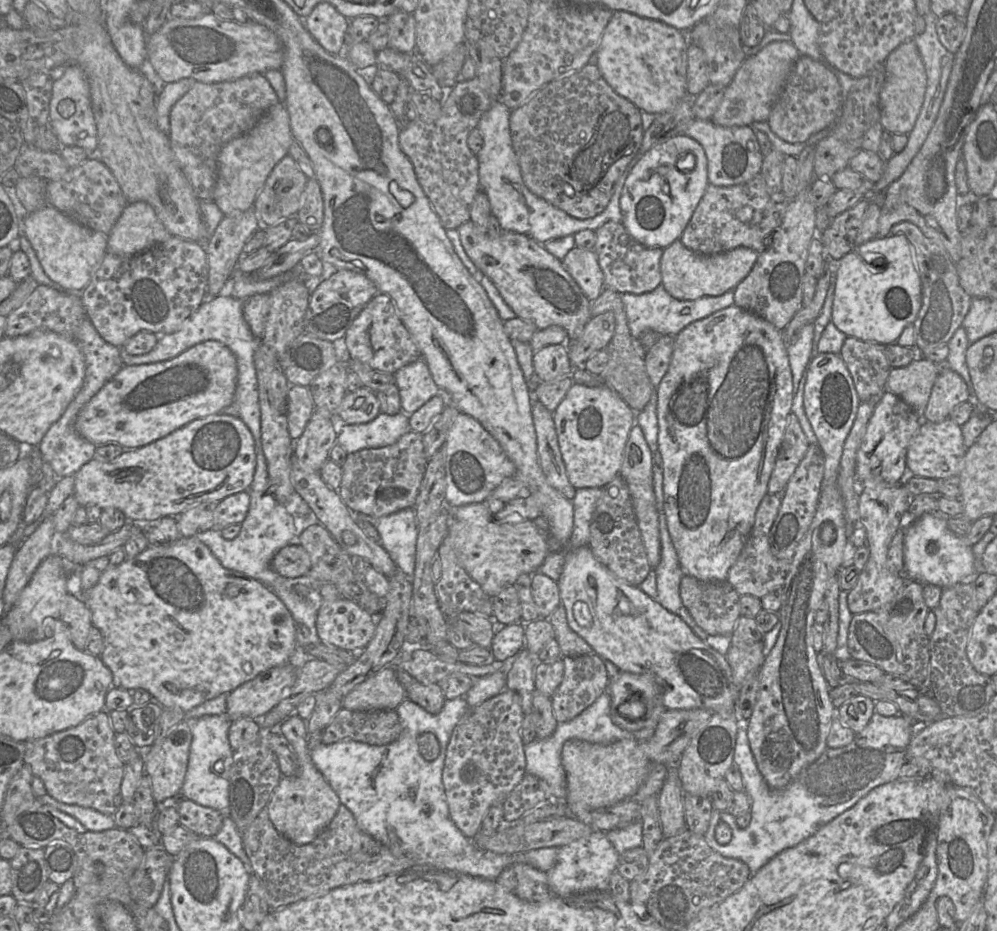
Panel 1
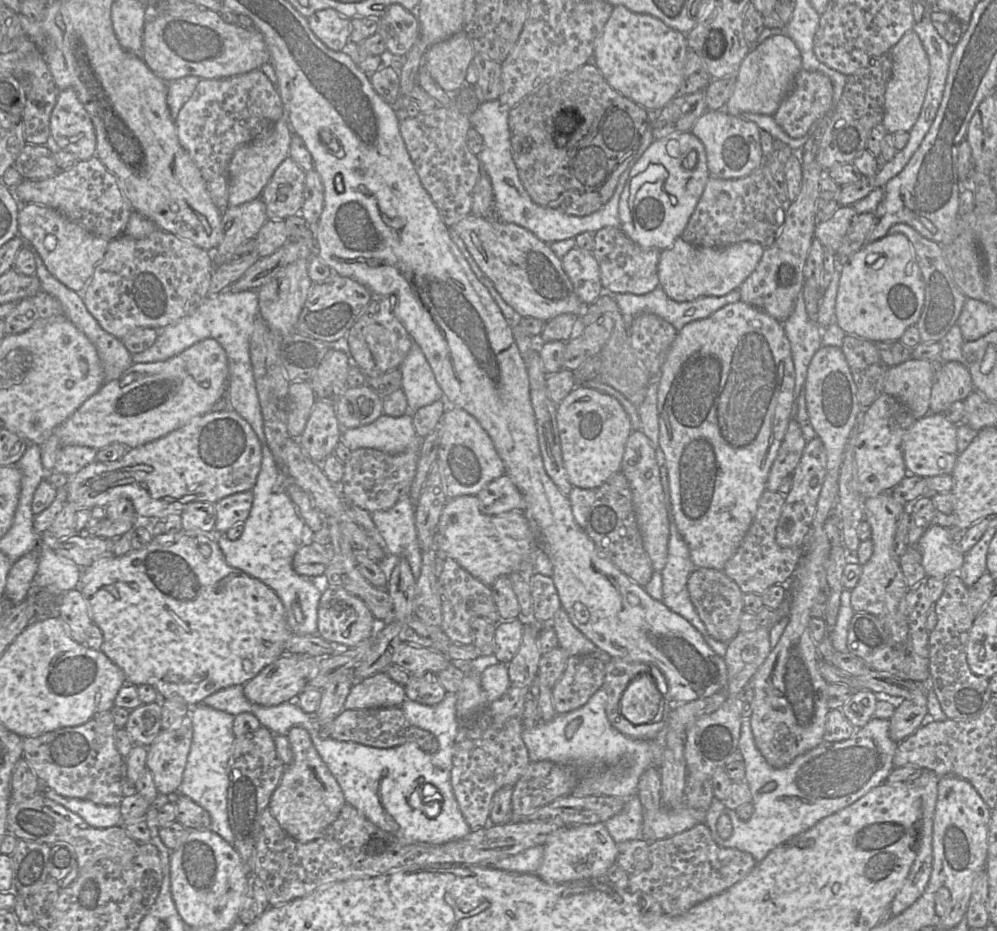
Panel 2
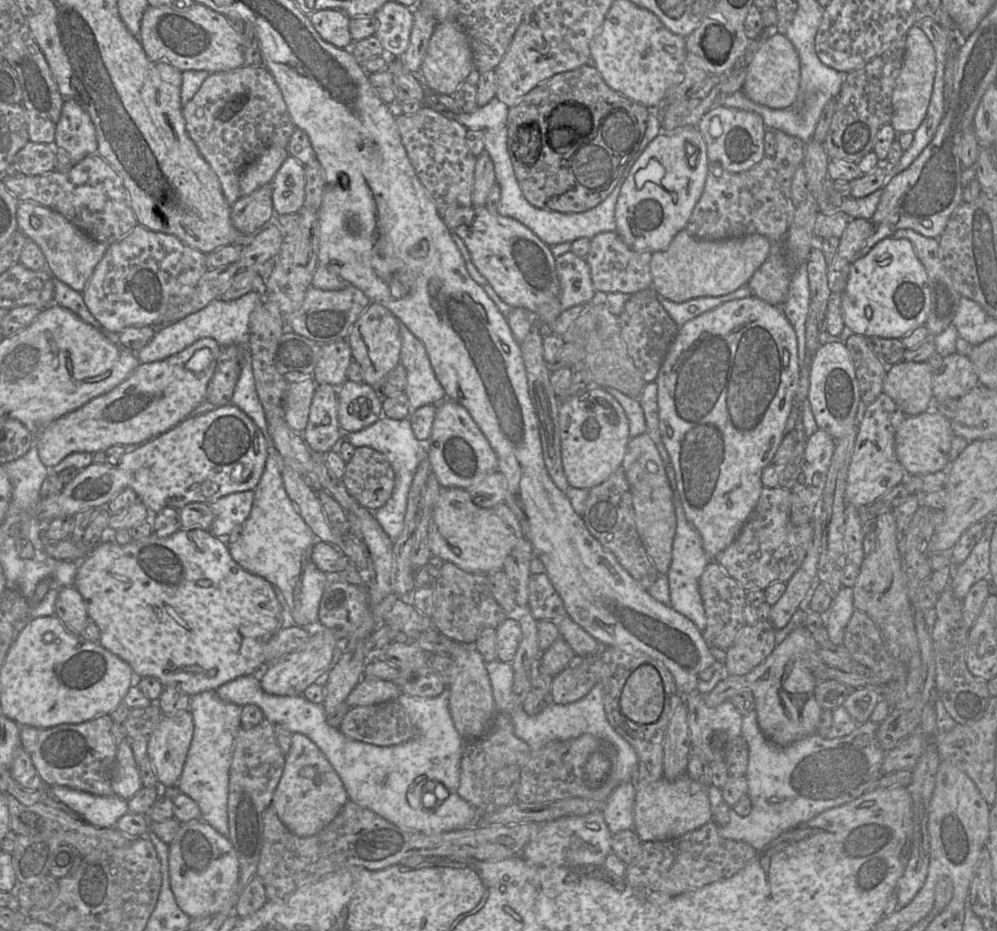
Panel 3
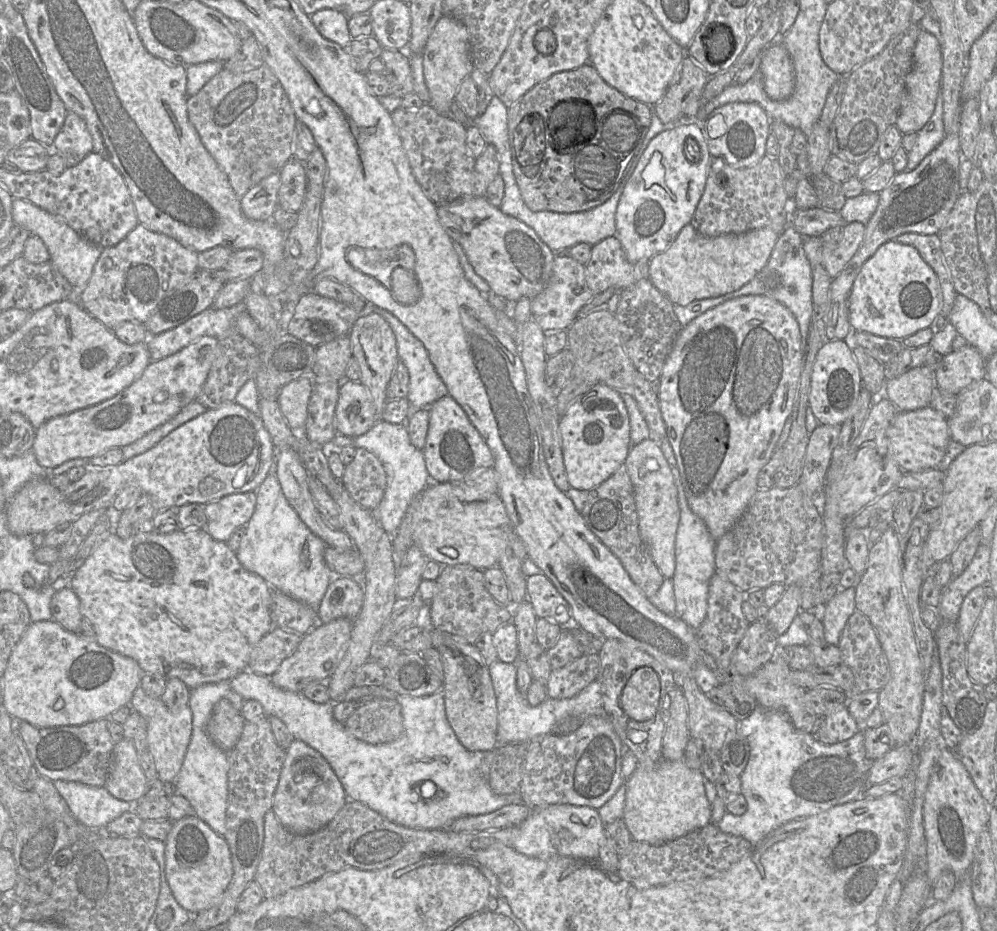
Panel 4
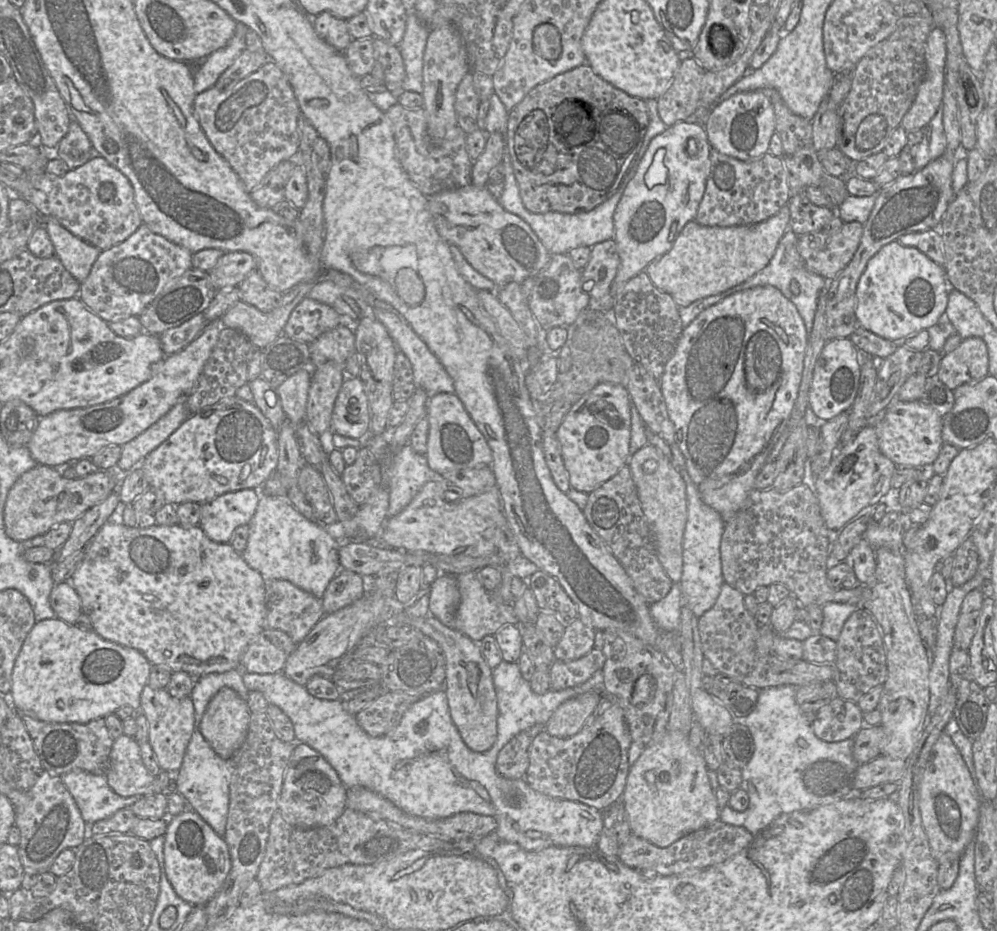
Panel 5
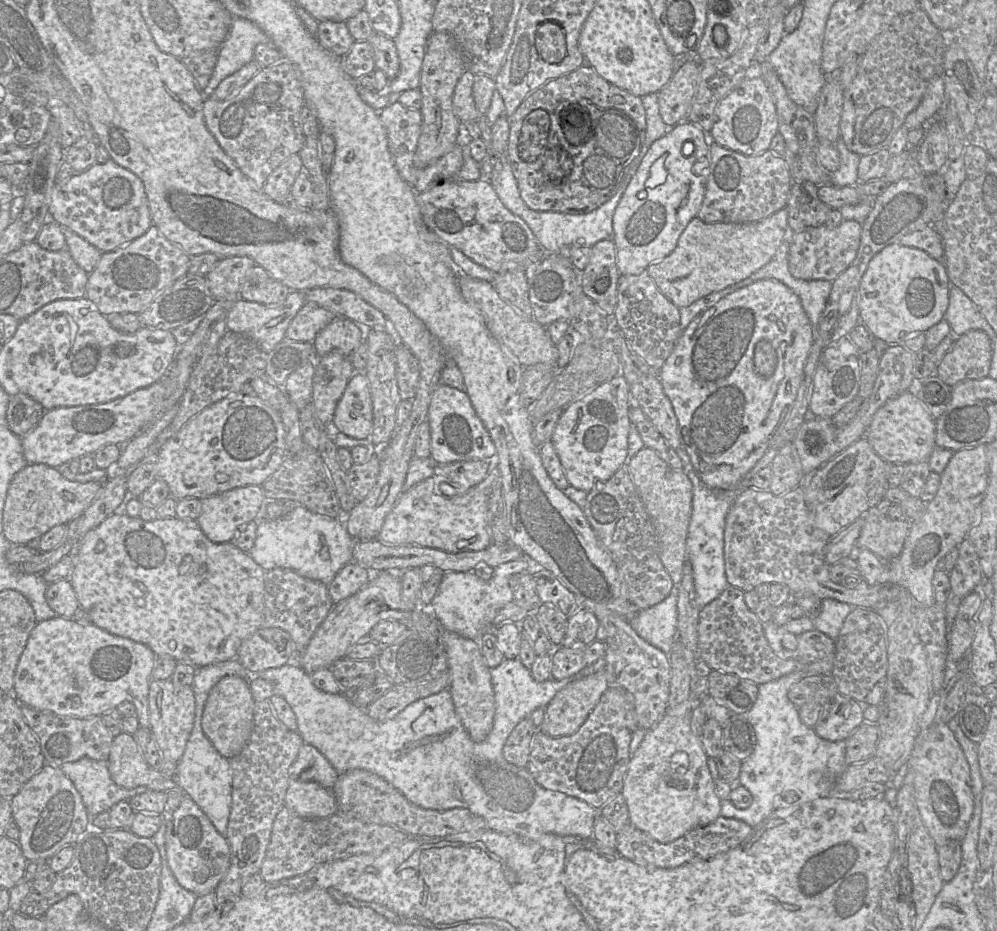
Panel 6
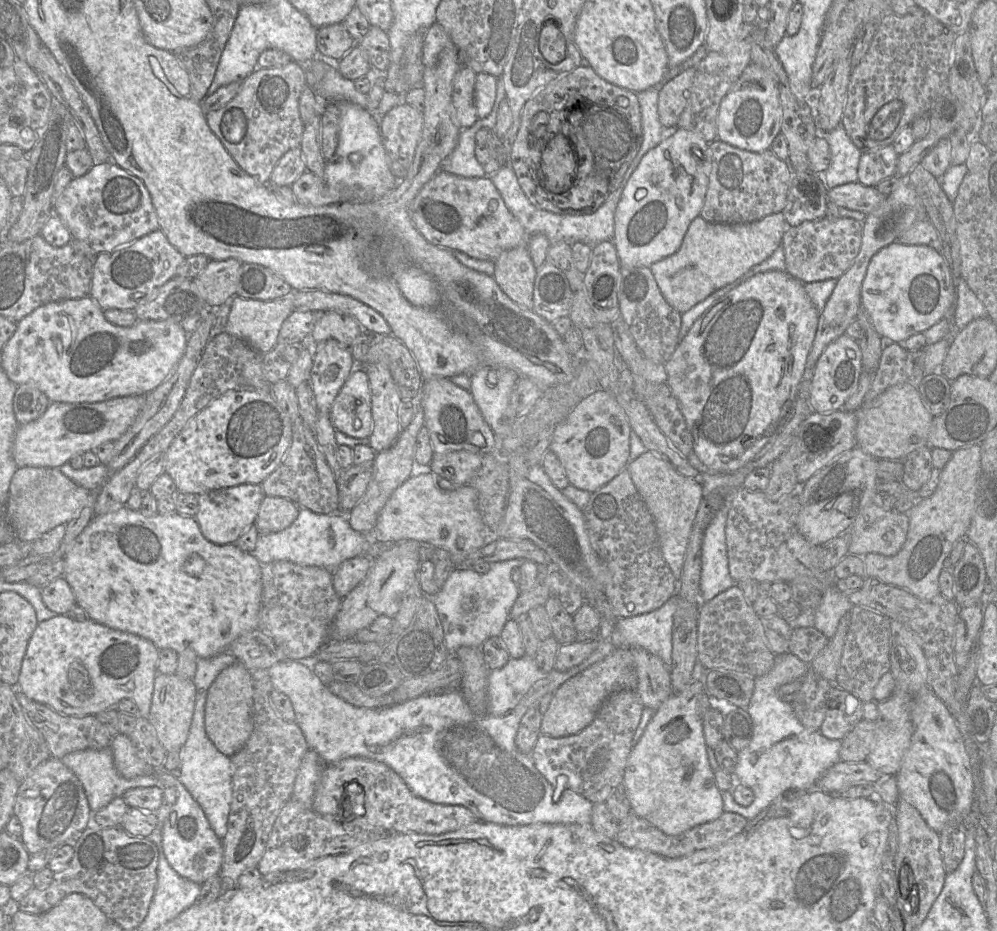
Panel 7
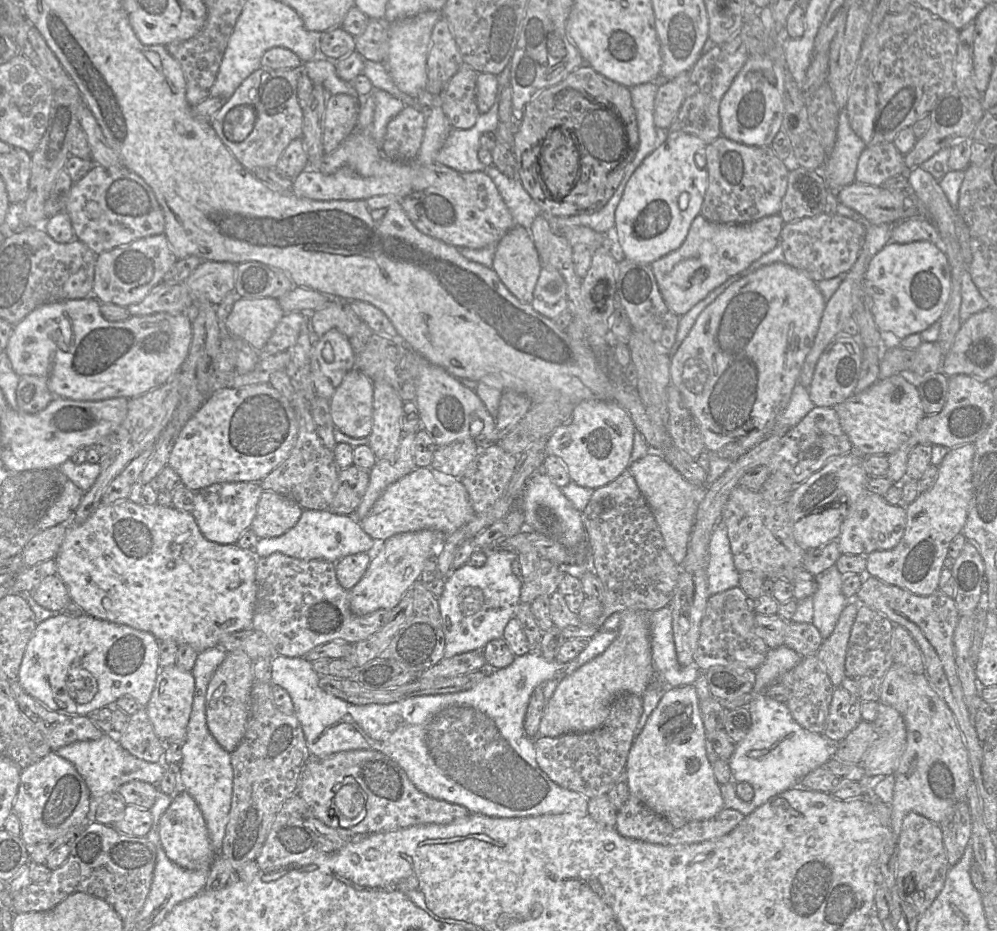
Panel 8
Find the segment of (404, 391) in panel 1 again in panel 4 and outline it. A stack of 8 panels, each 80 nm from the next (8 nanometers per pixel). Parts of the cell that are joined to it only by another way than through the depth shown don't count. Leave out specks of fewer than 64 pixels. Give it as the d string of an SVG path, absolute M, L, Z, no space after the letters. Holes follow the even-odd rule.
M381 308L372 309L376 310L388 322L396 337L399 359L405 364L409 371L410 381L407 399L409 400L412 409L419 409L423 407L428 408L435 401L448 395L447 387L437 373L423 343L416 338L393 314Z

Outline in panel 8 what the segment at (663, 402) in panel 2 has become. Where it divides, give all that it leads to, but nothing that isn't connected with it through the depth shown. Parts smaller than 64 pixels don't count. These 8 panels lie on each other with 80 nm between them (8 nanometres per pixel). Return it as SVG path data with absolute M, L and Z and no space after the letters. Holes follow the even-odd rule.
M776 262L763 266L730 285L700 313L687 337L671 355L670 379L671 384L680 391L686 408L698 426L705 450L714 452L721 458L735 461L771 434L776 421L790 401L795 385L800 381L801 370L814 344L825 306L826 302L815 281L786 263Z

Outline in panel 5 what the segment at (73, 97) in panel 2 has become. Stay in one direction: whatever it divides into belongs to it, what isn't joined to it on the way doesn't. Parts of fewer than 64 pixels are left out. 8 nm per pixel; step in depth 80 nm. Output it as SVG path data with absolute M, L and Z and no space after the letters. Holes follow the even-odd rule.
M75 119L71 120L67 134L60 140L53 153L64 161L69 170L82 166L94 154L88 135Z

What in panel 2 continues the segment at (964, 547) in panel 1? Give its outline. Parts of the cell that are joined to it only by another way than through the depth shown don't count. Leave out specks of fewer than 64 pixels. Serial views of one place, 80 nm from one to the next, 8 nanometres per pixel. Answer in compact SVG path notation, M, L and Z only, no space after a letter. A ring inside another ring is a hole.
M932 524L921 536L917 547L927 577L946 578L958 572L964 554L956 546L957 537L937 524Z

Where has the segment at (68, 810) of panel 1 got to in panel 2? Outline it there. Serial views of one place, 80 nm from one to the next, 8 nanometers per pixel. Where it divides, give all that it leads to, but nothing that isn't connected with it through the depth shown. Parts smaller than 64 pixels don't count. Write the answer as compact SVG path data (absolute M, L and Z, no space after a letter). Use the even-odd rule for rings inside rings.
M45 786L43 791L40 791L45 797L50 800L64 806L68 810L78 814L90 827L94 828L109 828L112 826L122 825L122 816L120 811L120 805L99 805L90 800L67 798L59 795L52 788Z

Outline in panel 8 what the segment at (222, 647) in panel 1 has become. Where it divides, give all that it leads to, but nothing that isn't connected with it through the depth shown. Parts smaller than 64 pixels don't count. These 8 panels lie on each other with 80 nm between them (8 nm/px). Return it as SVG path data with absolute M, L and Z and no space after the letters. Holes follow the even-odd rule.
M129 499L113 504L101 503L98 508L80 525L68 523L61 547L54 558L57 566L57 575L65 584L69 596L84 611L94 618L128 625L137 630L151 633L158 641L171 639L178 646L189 644L198 652L215 647L223 636L229 633L251 628L256 605L257 582L256 568L258 557L255 552L246 551L235 544L219 544L207 540L201 533L195 518L190 512L181 511L174 507L163 507L158 503L142 505L131 502Z

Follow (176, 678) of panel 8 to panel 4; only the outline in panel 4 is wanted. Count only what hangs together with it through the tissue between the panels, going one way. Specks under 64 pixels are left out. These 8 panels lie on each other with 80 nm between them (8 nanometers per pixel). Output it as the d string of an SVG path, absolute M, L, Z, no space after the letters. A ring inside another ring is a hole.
M139 686L131 699L133 711L141 714L146 720L148 732L148 750L153 756L158 778L165 782L174 782L181 770L188 745L192 736L193 714L188 706L179 712L171 712L161 698L153 698Z

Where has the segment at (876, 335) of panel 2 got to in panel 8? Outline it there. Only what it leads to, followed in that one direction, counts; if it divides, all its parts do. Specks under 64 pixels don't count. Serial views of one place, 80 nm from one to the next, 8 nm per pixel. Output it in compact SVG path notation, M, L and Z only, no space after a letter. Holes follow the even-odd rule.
M914 241L910 243L889 242L871 260L864 277L864 287L867 294L871 298L872 314L880 332L891 332L900 340L912 334L920 334L934 322L939 321L948 302L948 298L951 292L951 273L948 258L943 251L942 245L936 246L934 243L931 243L929 241Z

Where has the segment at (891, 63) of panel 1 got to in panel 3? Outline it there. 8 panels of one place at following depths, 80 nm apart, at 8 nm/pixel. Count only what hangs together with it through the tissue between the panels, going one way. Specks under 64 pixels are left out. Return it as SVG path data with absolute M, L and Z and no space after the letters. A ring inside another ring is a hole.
M913 25L906 33L905 40L903 65L892 94L893 115L890 125L898 134L913 133L922 123L927 114L936 73L935 51L923 30Z

